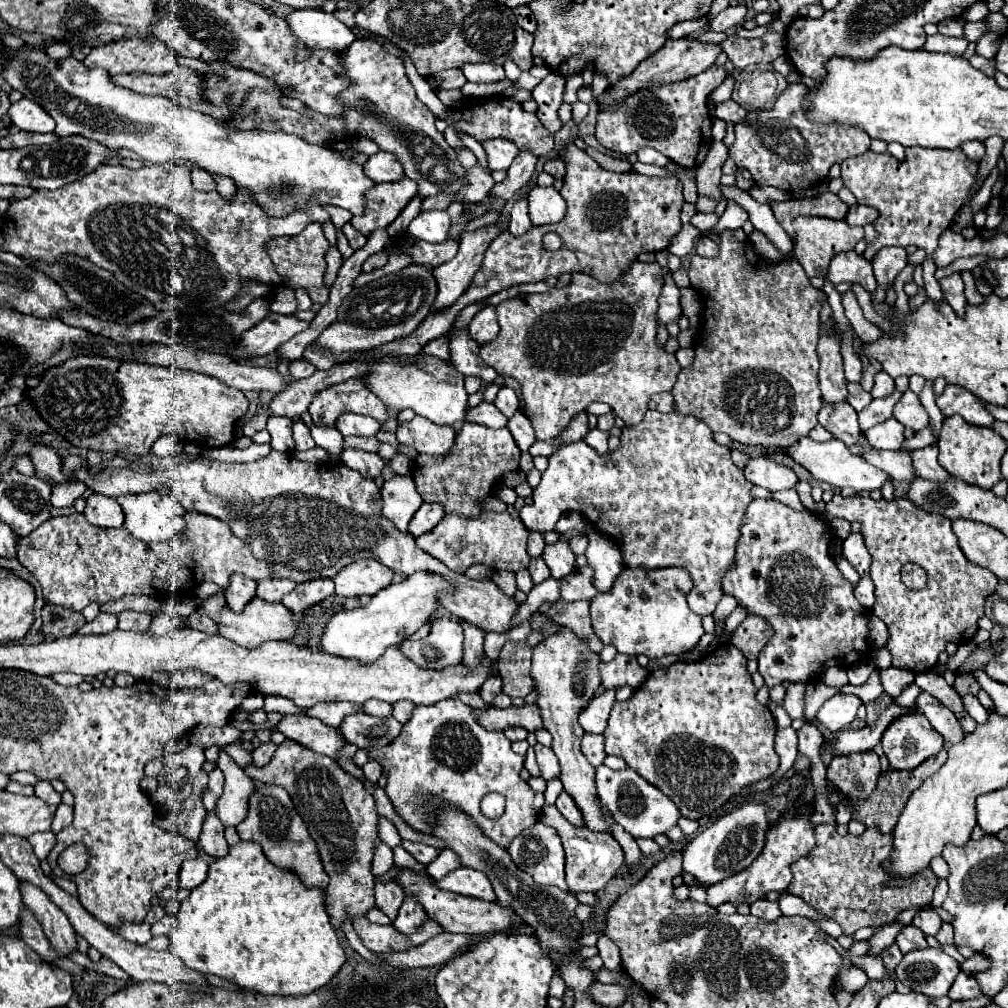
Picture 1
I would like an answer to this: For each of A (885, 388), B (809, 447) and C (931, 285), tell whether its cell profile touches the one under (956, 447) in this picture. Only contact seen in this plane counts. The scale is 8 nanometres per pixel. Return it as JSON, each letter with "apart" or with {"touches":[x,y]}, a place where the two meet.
{"A":"apart","B":"apart","C":"apart"}

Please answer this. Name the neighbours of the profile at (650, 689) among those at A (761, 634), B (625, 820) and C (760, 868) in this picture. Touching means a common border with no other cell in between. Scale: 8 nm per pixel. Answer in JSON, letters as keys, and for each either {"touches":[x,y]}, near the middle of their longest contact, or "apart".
{"A":{"touches":[739,649]},"B":{"touches":[657,788]},"C":"apart"}

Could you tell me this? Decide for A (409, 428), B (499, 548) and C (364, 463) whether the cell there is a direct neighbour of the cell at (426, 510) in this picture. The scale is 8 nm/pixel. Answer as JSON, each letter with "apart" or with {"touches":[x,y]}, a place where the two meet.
{"A":"apart","B":{"touches":[432,528]},"C":"apart"}

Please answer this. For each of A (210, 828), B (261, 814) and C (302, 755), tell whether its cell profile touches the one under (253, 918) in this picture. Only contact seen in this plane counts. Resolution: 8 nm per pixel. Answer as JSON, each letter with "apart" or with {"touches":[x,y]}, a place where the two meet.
{"A":{"touches":[224,855]},"B":{"touches":[280,866]},"C":{"touches":[325,908]}}

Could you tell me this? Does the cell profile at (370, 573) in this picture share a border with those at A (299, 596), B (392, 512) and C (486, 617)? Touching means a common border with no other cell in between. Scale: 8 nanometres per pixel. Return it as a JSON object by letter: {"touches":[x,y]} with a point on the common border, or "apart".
{"A":{"touches":[334,586]},"B":"apart","C":{"touches":[367,558]}}

